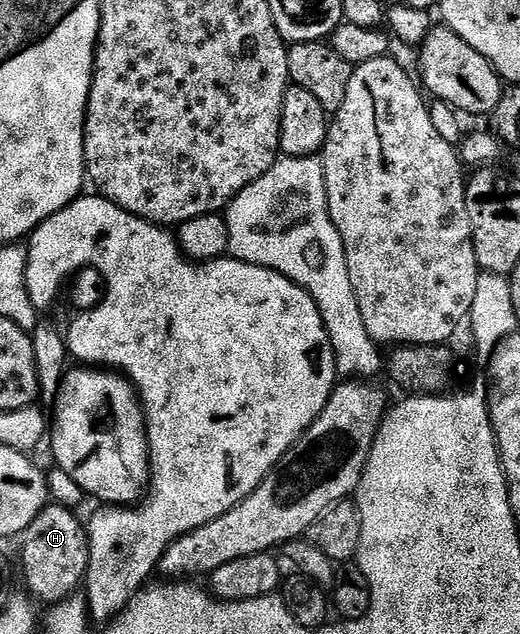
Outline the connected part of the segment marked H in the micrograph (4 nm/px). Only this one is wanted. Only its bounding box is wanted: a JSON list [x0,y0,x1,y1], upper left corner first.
[20,504,88,604]

